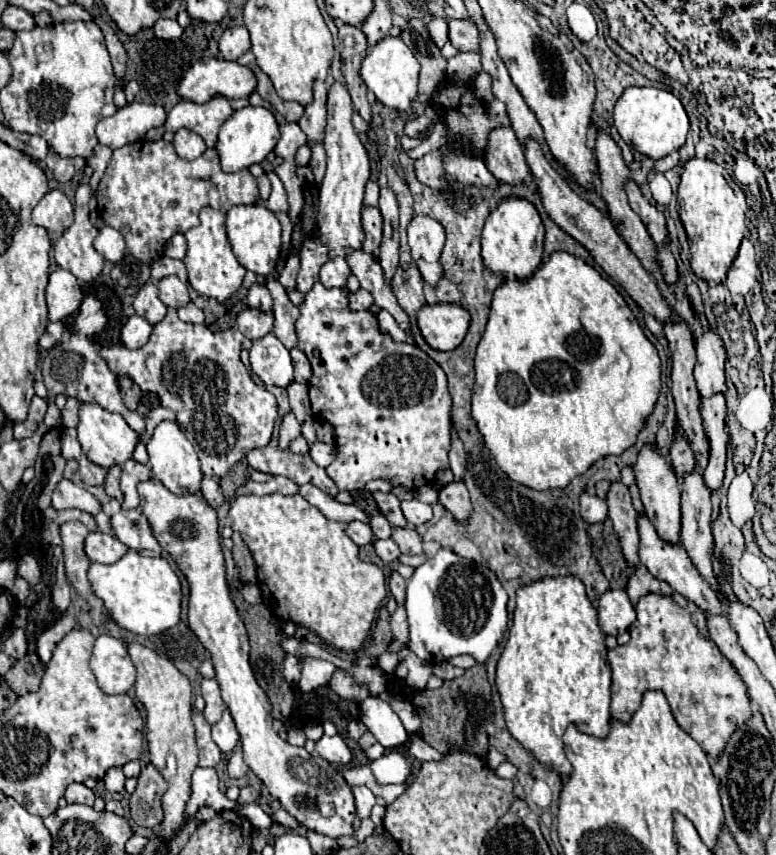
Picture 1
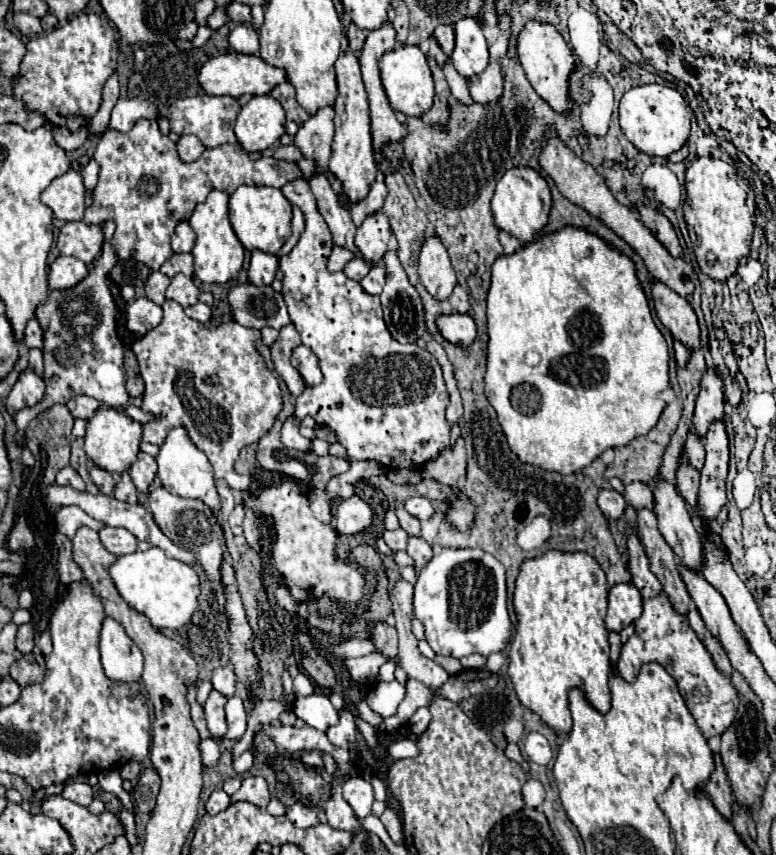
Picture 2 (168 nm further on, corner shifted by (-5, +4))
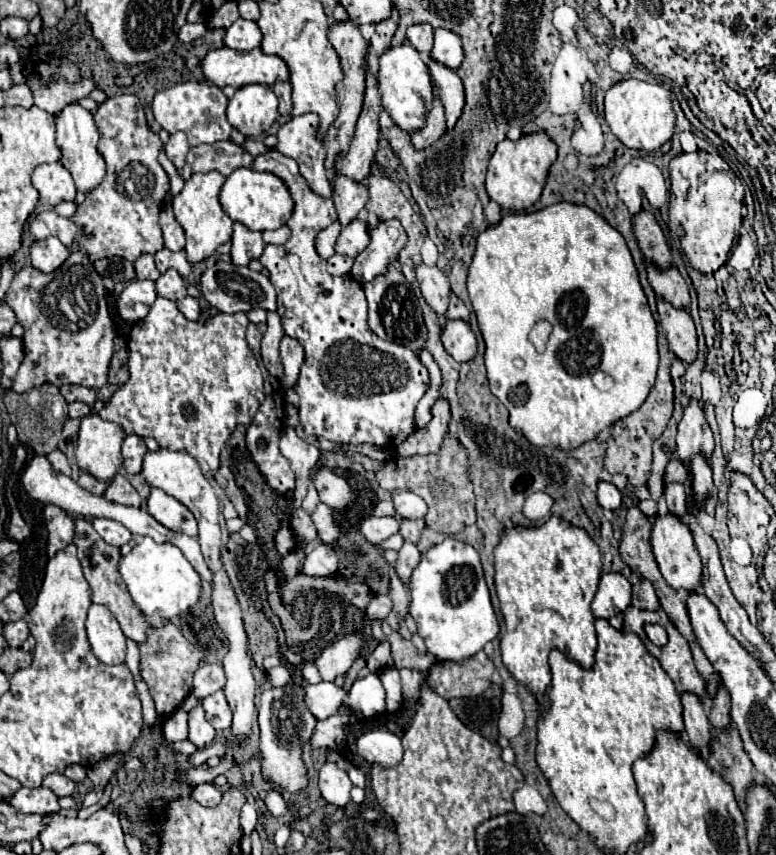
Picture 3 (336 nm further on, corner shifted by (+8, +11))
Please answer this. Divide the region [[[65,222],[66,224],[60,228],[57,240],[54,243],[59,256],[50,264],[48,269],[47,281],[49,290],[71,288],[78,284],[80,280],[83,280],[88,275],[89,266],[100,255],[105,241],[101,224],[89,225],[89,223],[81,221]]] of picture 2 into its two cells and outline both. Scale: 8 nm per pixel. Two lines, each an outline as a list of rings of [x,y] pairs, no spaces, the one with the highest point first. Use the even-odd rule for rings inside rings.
[[[81,221],[67,222],[60,228],[54,246],[59,255],[75,256],[89,267],[102,251],[105,241],[101,224],[89,225]]]
[[[59,255],[48,269],[48,289],[62,290],[78,284],[88,275],[89,267],[75,256]]]

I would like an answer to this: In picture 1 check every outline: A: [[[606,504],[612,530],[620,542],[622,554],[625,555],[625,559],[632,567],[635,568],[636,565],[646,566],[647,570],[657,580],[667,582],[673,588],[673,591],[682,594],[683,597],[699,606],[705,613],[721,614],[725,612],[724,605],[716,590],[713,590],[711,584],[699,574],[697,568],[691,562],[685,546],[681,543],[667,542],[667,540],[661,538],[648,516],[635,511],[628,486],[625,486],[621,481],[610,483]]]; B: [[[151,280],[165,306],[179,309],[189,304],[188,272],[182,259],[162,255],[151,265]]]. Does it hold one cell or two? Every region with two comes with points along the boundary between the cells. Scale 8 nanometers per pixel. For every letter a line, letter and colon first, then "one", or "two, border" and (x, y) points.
A: two, border (638, 513), (636, 516), (638, 534), (637, 557), (640, 564)
B: two, border (154, 281), (173, 274), (187, 283)

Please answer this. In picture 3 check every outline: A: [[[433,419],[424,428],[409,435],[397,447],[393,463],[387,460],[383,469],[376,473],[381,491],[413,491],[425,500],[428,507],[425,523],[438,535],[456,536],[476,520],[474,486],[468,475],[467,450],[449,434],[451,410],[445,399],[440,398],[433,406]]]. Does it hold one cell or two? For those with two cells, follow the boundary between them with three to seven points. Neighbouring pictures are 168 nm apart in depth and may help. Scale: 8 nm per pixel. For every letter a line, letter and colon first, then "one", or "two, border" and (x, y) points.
A: two, border (448, 433), (436, 453), (408, 457), (395, 455)

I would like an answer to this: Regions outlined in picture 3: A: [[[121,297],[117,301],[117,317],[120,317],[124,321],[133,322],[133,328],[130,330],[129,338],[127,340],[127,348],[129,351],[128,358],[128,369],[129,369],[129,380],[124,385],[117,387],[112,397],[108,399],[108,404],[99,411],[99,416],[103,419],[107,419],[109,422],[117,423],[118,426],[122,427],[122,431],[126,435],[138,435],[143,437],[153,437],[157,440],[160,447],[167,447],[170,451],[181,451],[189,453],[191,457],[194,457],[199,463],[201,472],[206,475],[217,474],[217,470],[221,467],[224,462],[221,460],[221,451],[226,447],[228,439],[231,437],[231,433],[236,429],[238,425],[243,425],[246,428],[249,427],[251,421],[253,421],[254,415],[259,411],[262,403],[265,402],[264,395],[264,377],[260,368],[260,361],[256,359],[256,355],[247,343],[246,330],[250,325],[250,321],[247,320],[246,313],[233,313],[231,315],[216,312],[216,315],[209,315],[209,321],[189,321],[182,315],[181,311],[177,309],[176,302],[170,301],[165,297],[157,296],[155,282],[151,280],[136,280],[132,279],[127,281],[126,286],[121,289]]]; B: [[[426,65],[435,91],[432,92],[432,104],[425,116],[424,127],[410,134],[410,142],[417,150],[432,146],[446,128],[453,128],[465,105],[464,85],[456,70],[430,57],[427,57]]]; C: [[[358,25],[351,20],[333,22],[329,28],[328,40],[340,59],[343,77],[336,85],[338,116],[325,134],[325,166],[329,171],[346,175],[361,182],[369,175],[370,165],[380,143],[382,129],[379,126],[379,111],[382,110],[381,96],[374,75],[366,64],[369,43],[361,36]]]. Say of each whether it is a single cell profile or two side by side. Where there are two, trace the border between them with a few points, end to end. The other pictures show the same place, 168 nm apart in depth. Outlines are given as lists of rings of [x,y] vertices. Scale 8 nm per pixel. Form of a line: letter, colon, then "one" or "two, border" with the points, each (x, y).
A: two, border (157, 296), (144, 317), (133, 322)
B: two, border (435, 90), (440, 96), (440, 101), (444, 108), (446, 127)
C: two, border (365, 63), (362, 66), (364, 93), (361, 110), (352, 138), (333, 164), (333, 171)

